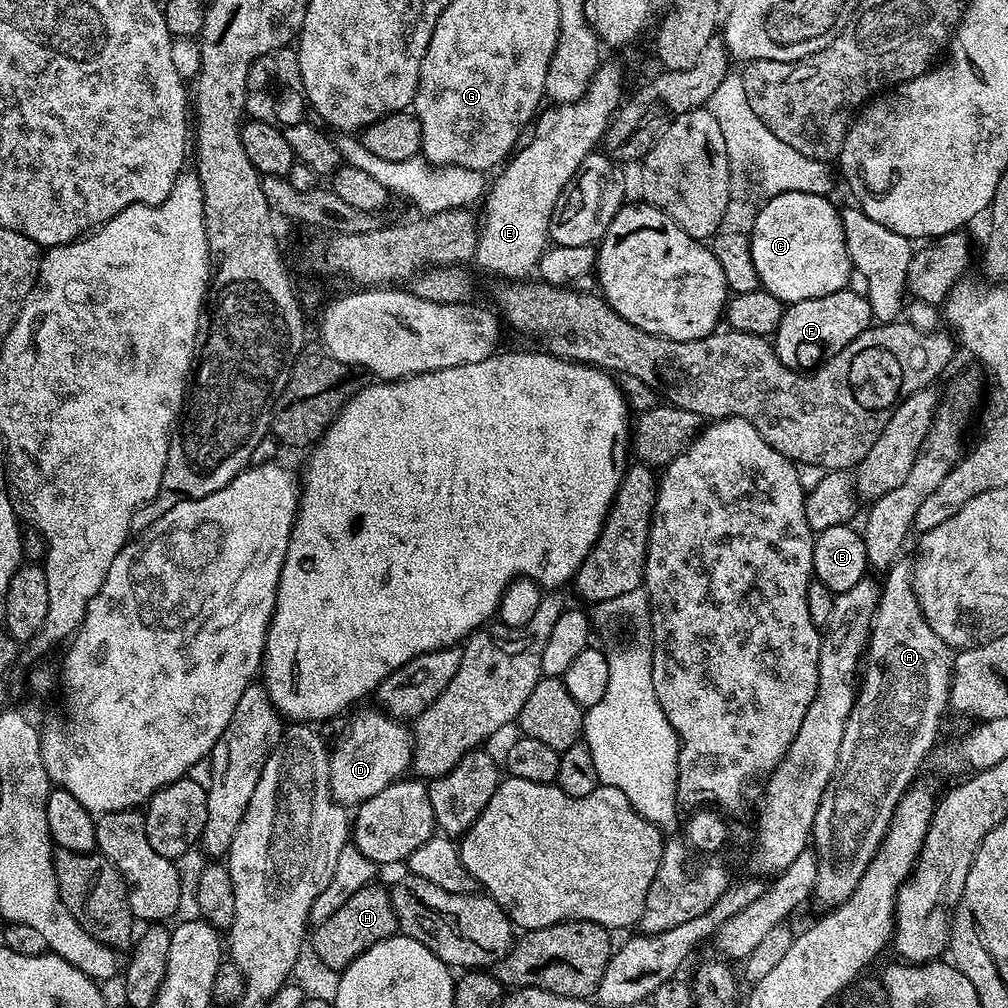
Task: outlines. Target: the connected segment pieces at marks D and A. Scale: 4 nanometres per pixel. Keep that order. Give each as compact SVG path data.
M383 710L375 711L358 713L344 741L330 752L330 790L334 799L345 806L358 806L366 798L374 798L378 790L386 790L388 784L401 779L412 766L414 736L409 725Z
M904 558L897 560L891 568L883 573L884 580L882 579L880 601L876 603L876 612L872 616L872 631L868 634L866 645L866 663L862 668L862 679L858 684L856 700L852 704L852 709L846 722L846 730L842 734L842 746L838 746L838 762L834 766L834 774L822 794L822 802L818 806L818 814L814 814L814 826L812 827L811 838L817 858L817 882L814 896L816 900L818 898L822 903L828 904L824 906L841 904L842 902L846 902L846 898L850 898L850 894L854 894L854 886L858 886L858 882L862 878L866 866L870 866L874 854L880 848L880 843L884 841L884 835L888 833L888 827L890 826L892 815L898 806L898 802L904 796L904 793L913 787L915 780L912 779L915 778L916 771L920 768L920 763L924 759L927 761L930 753L936 748L938 744L936 735L940 732L940 719L944 716L944 708L946 712L950 704L948 690L952 686L954 656L948 644L942 642L942 638L938 638L938 634L934 634L934 630L930 628L930 622L926 622L926 618L922 614L922 610L918 604L918 598L914 594L912 564L909 561L906 562L906 560Z

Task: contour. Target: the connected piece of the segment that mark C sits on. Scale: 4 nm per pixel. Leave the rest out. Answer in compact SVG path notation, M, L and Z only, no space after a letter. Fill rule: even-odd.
M780 193L767 197L760 213L752 220L750 239L754 256L754 270L758 270L760 287L774 294L774 298L784 301L785 305L802 302L810 298L822 298L826 294L843 292L847 289L848 279L854 271L852 259L846 250L846 238L842 234L840 208L831 204L828 196L804 193Z

